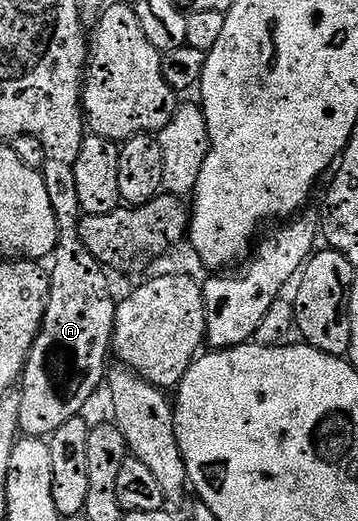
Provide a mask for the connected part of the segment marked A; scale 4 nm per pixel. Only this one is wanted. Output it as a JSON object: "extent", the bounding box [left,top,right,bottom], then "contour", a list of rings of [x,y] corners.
{"extent":[20,200,117,438],"contour":[[[51,200],[52,211],[56,214],[57,222],[57,246],[53,253],[53,270],[52,266],[49,272],[50,284],[49,284],[49,296],[48,296],[48,306],[45,309],[44,320],[41,324],[41,330],[37,335],[36,340],[33,342],[32,352],[29,354],[29,359],[26,362],[25,372],[21,377],[21,414],[20,414],[20,431],[26,437],[32,438],[49,438],[55,433],[59,428],[67,422],[67,420],[78,417],[83,408],[83,404],[87,402],[91,394],[95,392],[96,388],[99,387],[101,383],[104,383],[107,374],[107,356],[110,357],[112,349],[112,339],[114,330],[114,316],[117,314],[117,298],[113,296],[111,292],[111,284],[107,276],[108,271],[106,267],[102,265],[101,262],[95,260],[95,256],[92,256],[90,250],[85,244],[83,244],[82,237],[79,236],[78,224],[81,222],[83,217],[83,211],[79,200]]]}

